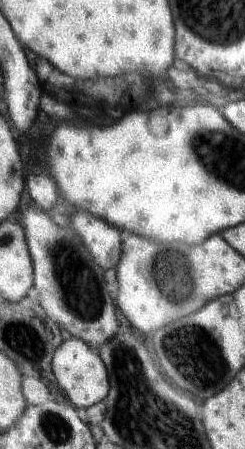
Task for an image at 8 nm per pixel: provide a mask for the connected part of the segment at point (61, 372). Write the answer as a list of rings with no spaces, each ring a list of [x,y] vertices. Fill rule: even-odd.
[[[72,337],[68,341],[62,341],[53,354],[52,370],[58,387],[64,391],[67,401],[75,407],[86,409],[97,402],[104,402],[109,397],[109,383],[107,383],[109,370],[105,361],[99,352],[83,340]]]

